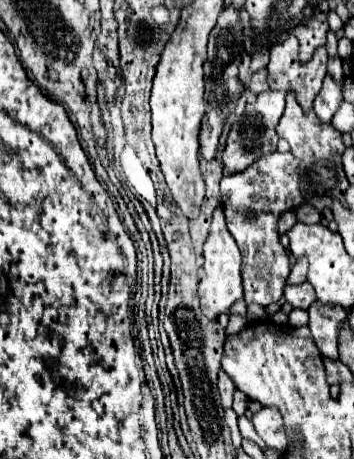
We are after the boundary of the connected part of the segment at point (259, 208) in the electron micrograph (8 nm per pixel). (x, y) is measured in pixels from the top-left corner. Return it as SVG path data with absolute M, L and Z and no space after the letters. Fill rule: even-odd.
M268 153L242 173L224 177L220 183L222 205L228 229L242 251L242 283L246 303L276 303L290 273L288 255L278 239L278 217L282 211L296 209L304 199L300 191L300 161L292 153Z

